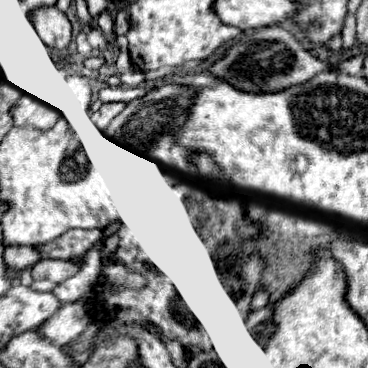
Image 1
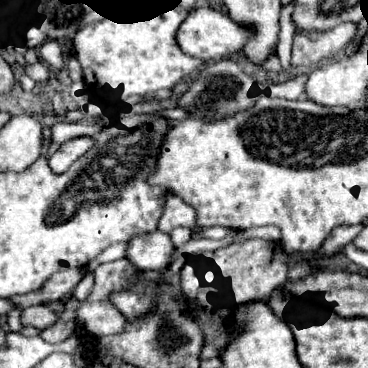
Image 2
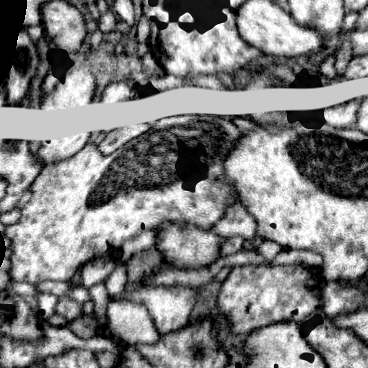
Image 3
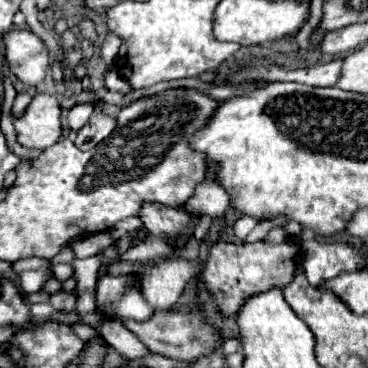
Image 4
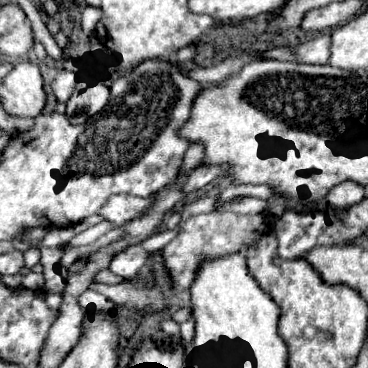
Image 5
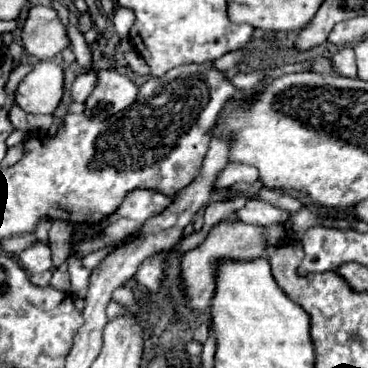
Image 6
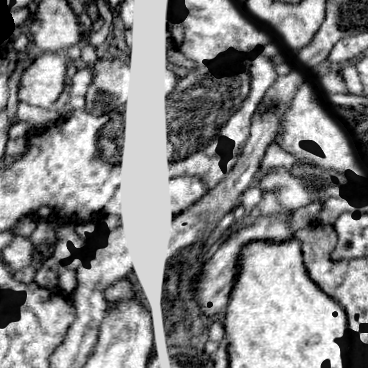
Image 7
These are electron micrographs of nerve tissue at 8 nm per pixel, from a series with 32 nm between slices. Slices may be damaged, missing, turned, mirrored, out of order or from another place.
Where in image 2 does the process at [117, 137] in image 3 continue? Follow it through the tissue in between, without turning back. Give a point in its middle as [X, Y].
[67, 155]

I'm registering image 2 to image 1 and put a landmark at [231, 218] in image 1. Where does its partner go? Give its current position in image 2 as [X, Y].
[169, 290]

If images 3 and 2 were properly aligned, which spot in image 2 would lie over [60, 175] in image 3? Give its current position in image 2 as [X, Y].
[12, 186]

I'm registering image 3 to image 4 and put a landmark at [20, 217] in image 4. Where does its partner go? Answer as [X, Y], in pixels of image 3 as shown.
[36, 236]

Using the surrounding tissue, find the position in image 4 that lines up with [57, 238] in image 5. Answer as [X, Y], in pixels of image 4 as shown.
[91, 246]

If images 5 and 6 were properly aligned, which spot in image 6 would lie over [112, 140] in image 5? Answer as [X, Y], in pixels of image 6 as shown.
[135, 136]

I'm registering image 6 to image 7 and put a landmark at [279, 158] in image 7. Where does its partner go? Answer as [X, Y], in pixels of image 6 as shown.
[241, 172]

